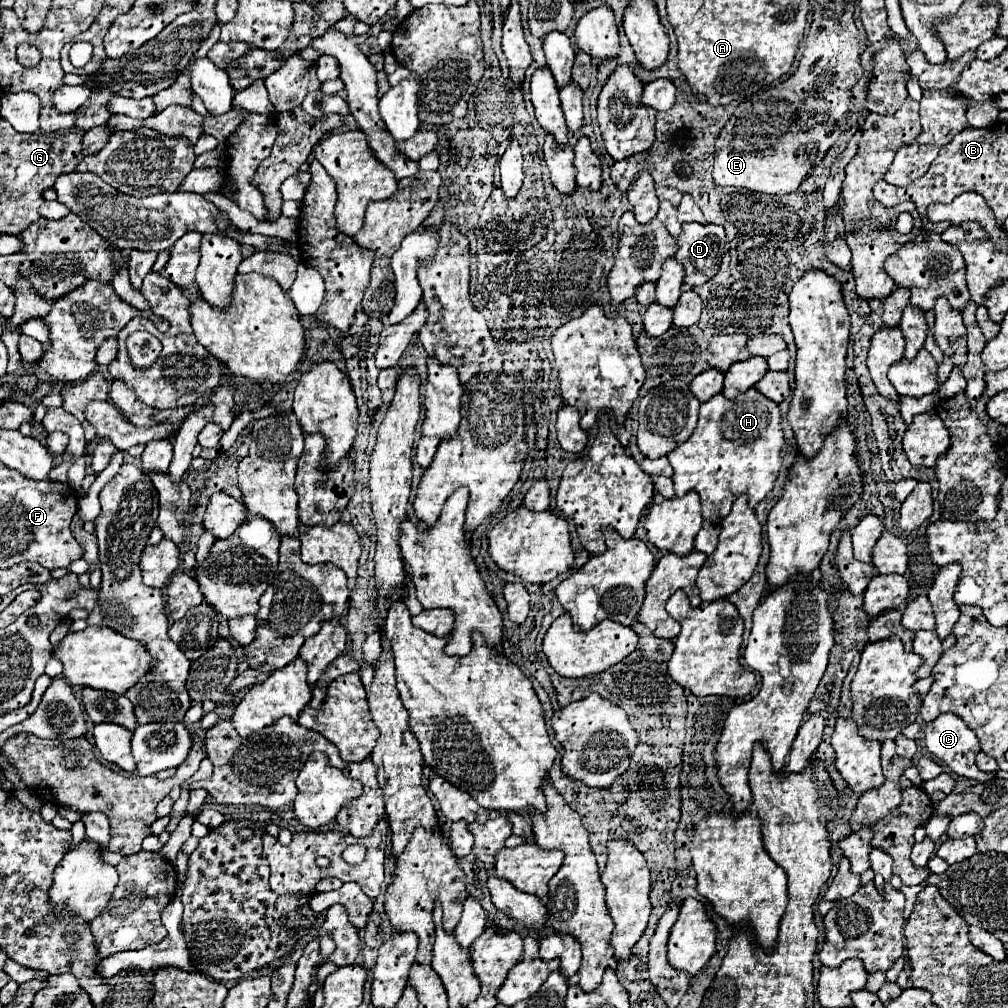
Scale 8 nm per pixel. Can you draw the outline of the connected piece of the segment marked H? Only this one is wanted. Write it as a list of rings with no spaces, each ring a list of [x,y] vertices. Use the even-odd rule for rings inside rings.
[[[749,388],[745,394],[739,394],[735,400],[727,400],[723,394],[715,394],[711,400],[701,404],[699,410],[699,424],[695,432],[689,436],[687,442],[677,446],[673,454],[667,454],[671,466],[673,466],[673,482],[675,482],[675,494],[685,496],[689,490],[695,490],[701,496],[701,512],[703,518],[719,524],[729,512],[733,500],[737,500],[739,494],[749,496],[749,506],[755,508],[773,488],[779,468],[781,468],[781,448],[783,448],[783,430],[779,422],[779,406],[765,398],[759,390]]]

